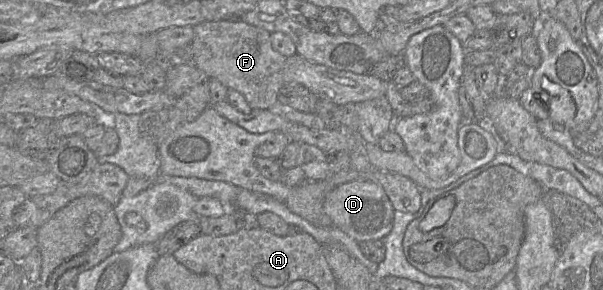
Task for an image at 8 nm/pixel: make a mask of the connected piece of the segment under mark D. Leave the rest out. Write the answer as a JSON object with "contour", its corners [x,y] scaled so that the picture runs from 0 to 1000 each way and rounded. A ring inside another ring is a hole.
{"contour":[[[580,624],[554,645],[536,717],[552,776],[592,834],[632,828],[652,786],[655,721],[633,641],[617,624]]]}

